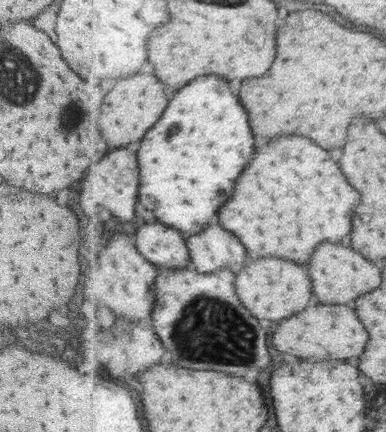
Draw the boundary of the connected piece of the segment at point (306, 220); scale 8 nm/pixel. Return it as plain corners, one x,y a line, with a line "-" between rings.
287,136
287,138
281,138
281,140
275,140
271,144
267,144
265,148
261,148
257,160
253,162
253,168
249,168
249,172
245,172
245,176
241,176
241,188
237,188
237,200
229,202
221,214
219,214
218,220
221,220
225,224
225,228
229,228
231,232
237,232
237,236
241,237
245,246
248,248
248,254
255,260
263,259
266,256
279,256
279,258
287,258
287,260
295,260
299,264
305,264
313,258
315,250
323,244
323,242
343,242
355,228
353,220
355,220
355,212
361,204
361,192
347,180
347,176
343,174
343,170
339,168
339,164
333,160
331,152
327,152
325,148
321,148
319,144
315,144
313,140
309,138
303,138
303,136

